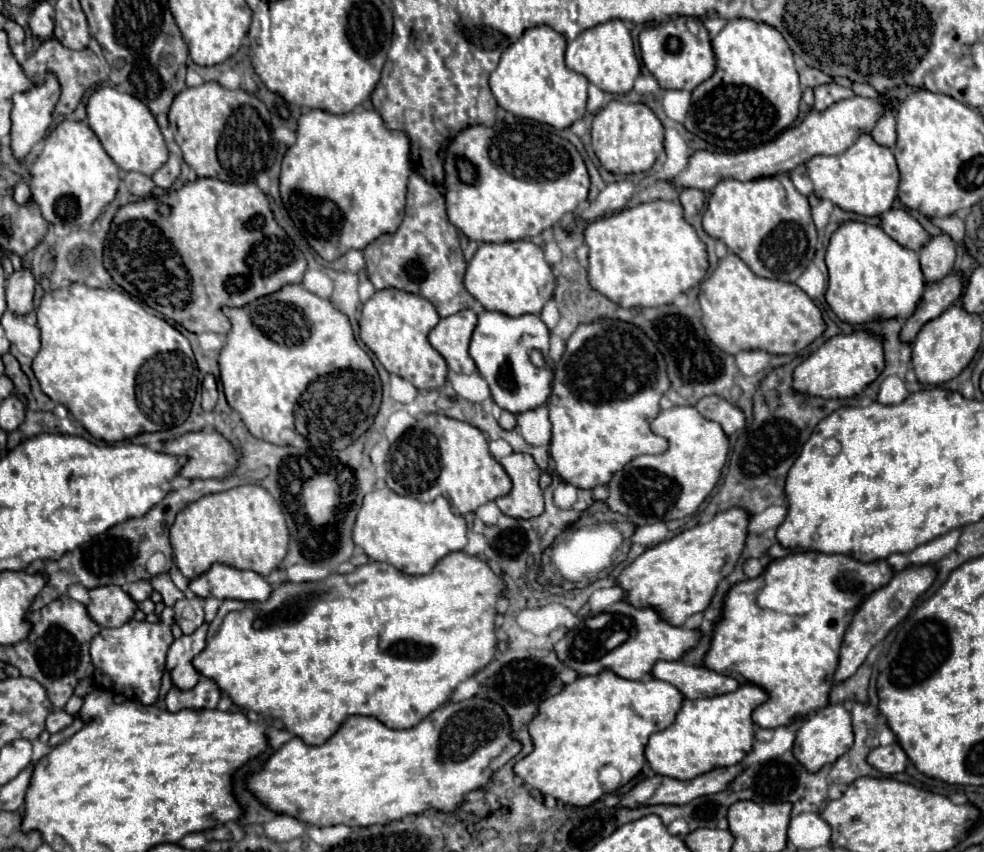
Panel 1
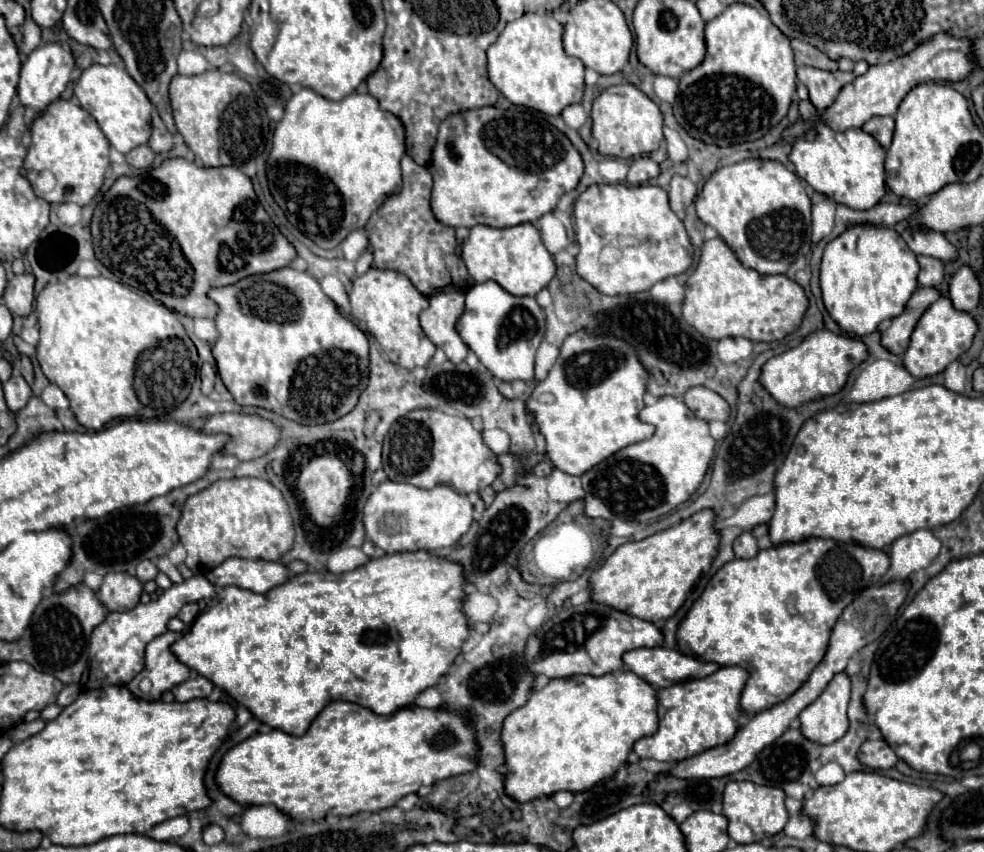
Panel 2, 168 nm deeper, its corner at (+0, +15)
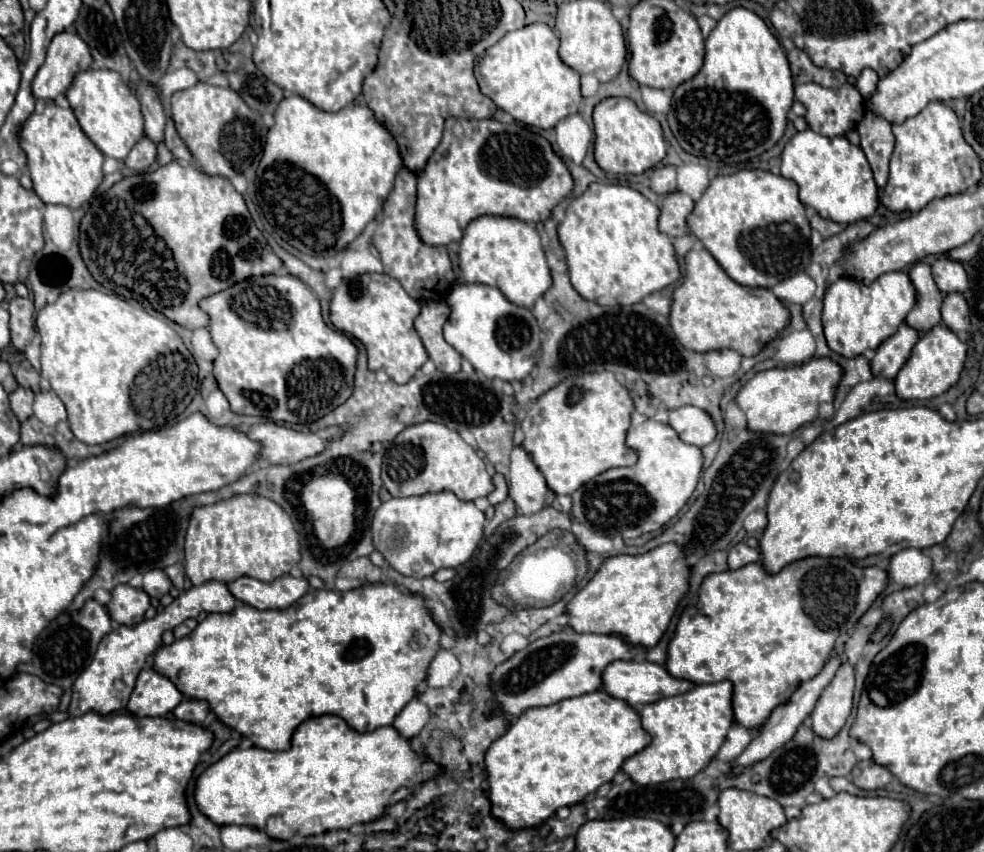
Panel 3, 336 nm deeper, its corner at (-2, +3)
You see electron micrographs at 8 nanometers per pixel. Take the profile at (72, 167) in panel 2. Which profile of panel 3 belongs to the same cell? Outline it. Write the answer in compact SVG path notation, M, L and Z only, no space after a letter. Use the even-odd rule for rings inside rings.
M37 100L34 115L28 117L20 133L20 147L28 157L28 171L34 183L34 191L48 205L66 205L70 209L80 209L102 183L104 155L80 129L72 109L62 109L56 103L42 100L40 103L46 107L44 113L39 111Z

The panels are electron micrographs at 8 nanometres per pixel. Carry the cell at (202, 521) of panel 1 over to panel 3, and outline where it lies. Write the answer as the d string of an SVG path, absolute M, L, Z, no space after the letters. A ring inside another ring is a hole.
M232 495L230 499L218 501L214 505L204 505L194 509L186 533L184 555L186 555L184 569L194 585L202 585L208 581L228 583L240 575L248 575L258 581L272 581L276 577L286 575L292 569L292 565L300 561L300 545L290 515L278 503L274 503L268 497Z

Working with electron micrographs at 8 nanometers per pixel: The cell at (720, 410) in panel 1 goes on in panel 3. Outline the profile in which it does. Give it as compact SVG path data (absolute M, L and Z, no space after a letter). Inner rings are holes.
M678 407L670 411L668 423L676 429L682 441L698 447L706 447L716 439L714 419L700 407Z

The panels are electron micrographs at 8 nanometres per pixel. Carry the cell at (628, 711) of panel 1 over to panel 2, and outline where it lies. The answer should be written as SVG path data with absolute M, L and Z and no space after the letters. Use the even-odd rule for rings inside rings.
M626 669L602 677L574 675L570 679L552 679L546 687L534 691L526 705L504 719L500 735L508 769L504 777L504 793L518 803L528 803L536 797L550 797L556 791L586 791L598 781L612 777L626 761L632 745L640 737L652 735L658 729L656 705L656 689Z

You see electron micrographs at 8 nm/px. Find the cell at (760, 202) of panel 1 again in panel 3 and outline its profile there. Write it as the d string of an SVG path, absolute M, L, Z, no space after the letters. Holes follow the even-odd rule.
M762 169L718 175L688 217L690 231L704 243L722 269L740 285L774 287L810 263L810 223L798 199L798 185Z

